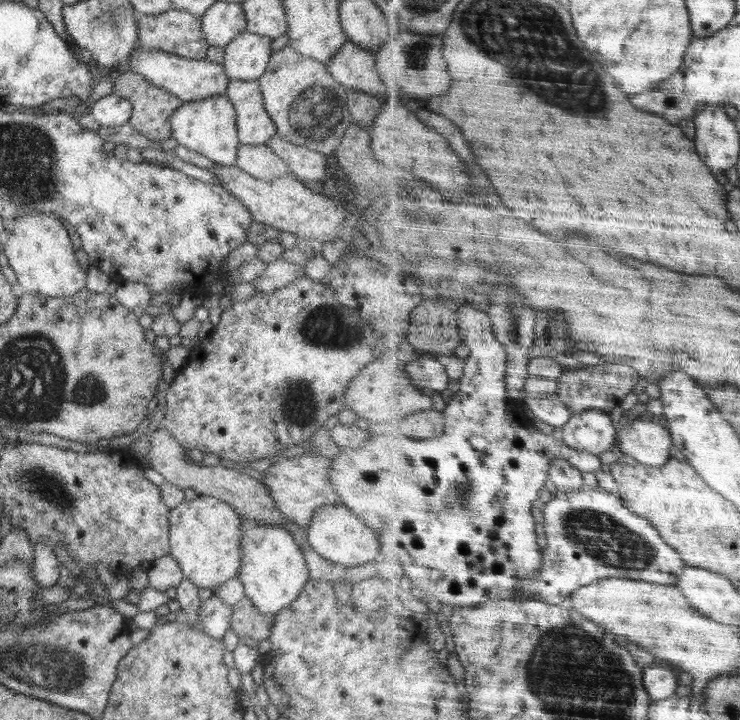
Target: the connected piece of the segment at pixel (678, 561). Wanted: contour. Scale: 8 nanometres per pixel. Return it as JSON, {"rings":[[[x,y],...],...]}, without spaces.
{"rings":[[[586,484],[576,491],[559,491],[543,510],[548,546],[542,572],[526,580],[520,590],[524,601],[540,599],[568,605],[579,588],[606,578],[644,580],[678,585],[689,564],[674,545],[668,544],[658,526],[629,508],[618,494]]]}

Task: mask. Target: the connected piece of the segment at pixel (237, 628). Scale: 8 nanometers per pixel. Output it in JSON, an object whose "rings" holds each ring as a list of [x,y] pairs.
{"rings":[[[245,596],[232,606],[232,616],[230,616],[228,625],[231,626],[239,639],[268,640],[272,626],[274,626],[274,616],[262,614]]]}

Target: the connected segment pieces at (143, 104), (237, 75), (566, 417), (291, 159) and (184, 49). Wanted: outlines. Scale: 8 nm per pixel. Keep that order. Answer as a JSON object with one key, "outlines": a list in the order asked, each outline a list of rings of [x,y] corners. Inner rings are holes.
{"outlines":[[[[121,70],[112,76],[112,93],[123,99],[129,100],[132,105],[132,116],[129,118],[130,124],[140,134],[143,134],[152,141],[165,141],[172,137],[170,126],[170,114],[180,108],[184,103],[177,96],[168,92],[165,88],[154,86],[146,78],[138,73]]],[[[247,30],[225,47],[225,73],[234,80],[257,80],[264,74],[271,56],[271,39]]],[[[556,393],[554,395],[543,395],[538,398],[527,397],[524,401],[535,416],[554,427],[561,429],[573,418],[572,409]]],[[[277,135],[272,136],[266,145],[288,163],[292,174],[299,179],[320,181],[324,178],[328,168],[325,154],[306,148],[306,145],[288,142]]],[[[171,9],[162,14],[142,14],[134,10],[134,17],[138,24],[138,36],[141,48],[168,52],[182,58],[200,60],[206,57],[209,44],[202,35],[201,17],[188,11]]]]}

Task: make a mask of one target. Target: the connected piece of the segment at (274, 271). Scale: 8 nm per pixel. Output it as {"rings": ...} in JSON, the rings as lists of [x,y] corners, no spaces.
{"rings":[[[280,259],[268,263],[265,272],[250,284],[254,284],[258,291],[270,293],[300,278],[309,278],[303,266],[292,264],[292,262],[284,262]]]}

